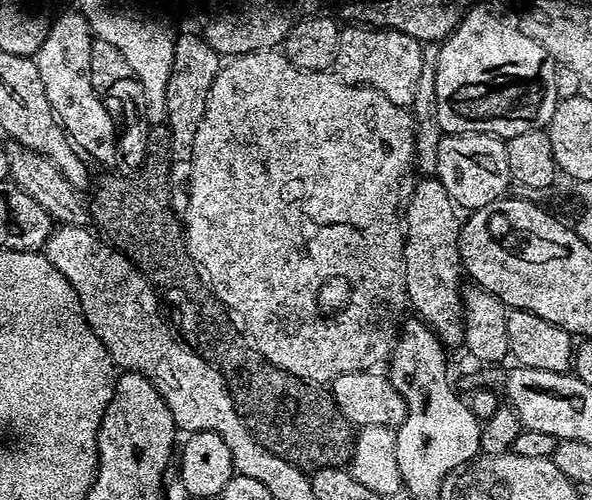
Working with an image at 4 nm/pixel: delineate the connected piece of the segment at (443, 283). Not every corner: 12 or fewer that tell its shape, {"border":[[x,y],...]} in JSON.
{"border":[[437,177],[404,202],[406,297],[463,345],[459,207]]}

